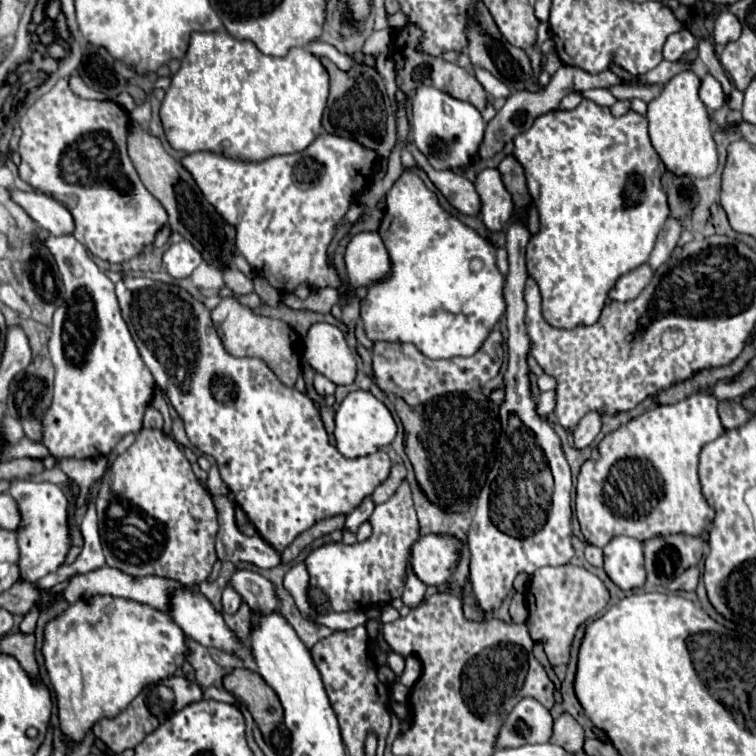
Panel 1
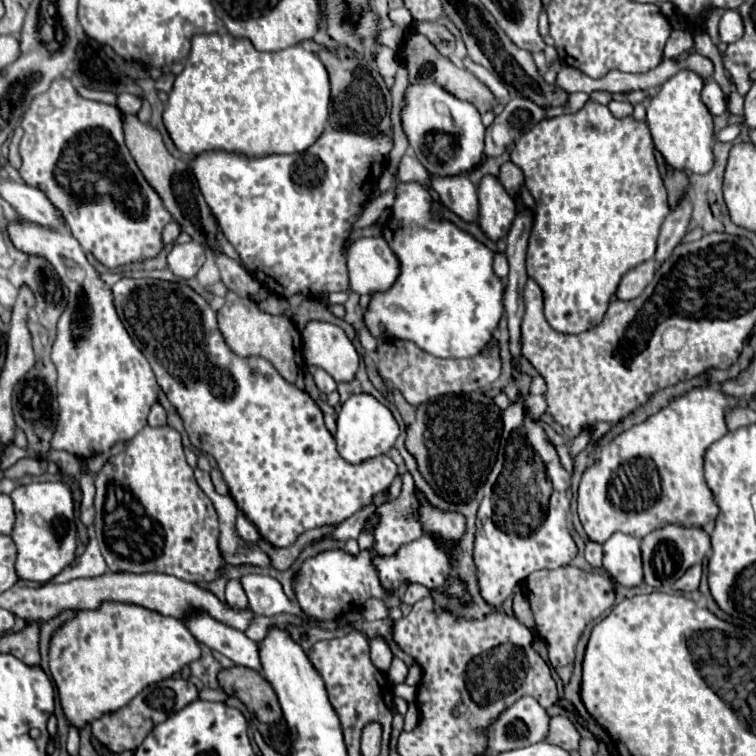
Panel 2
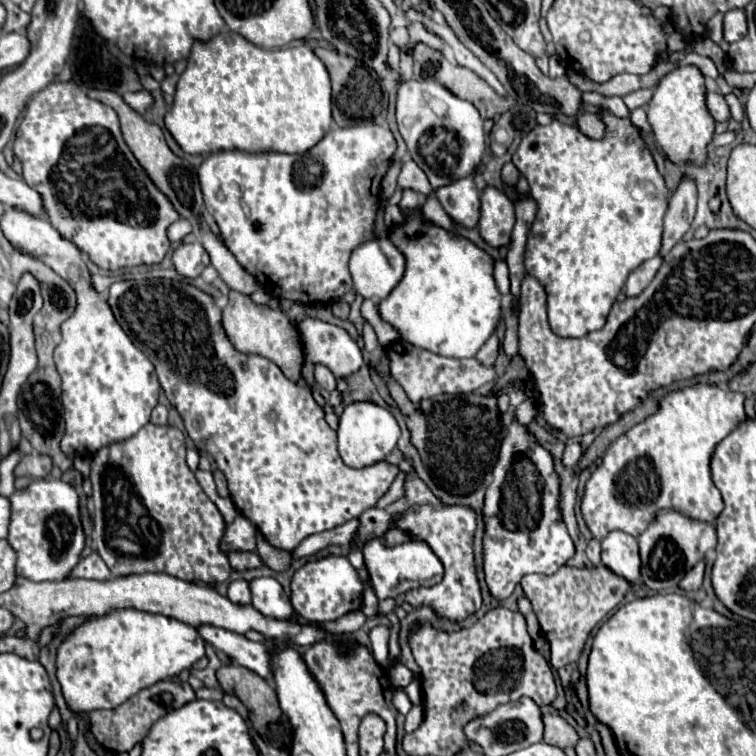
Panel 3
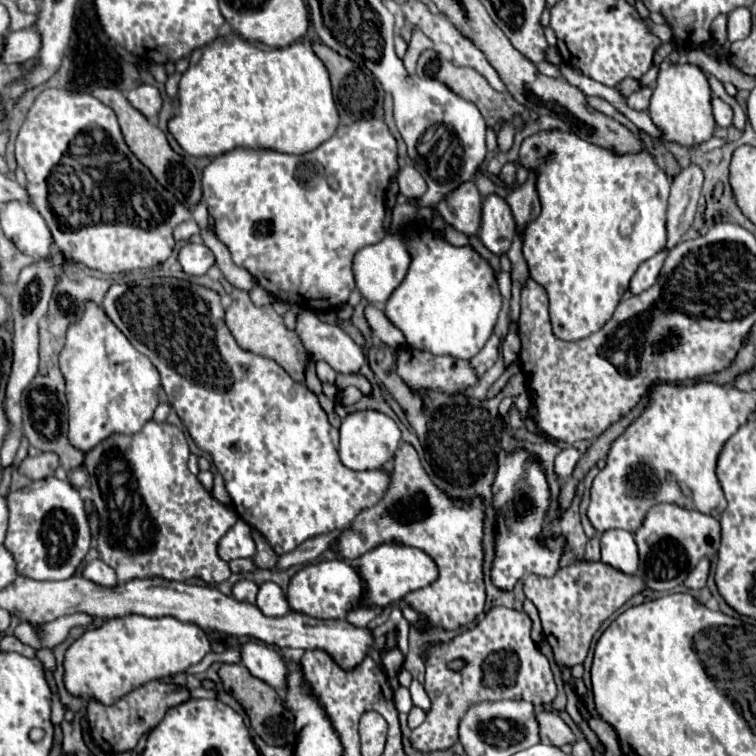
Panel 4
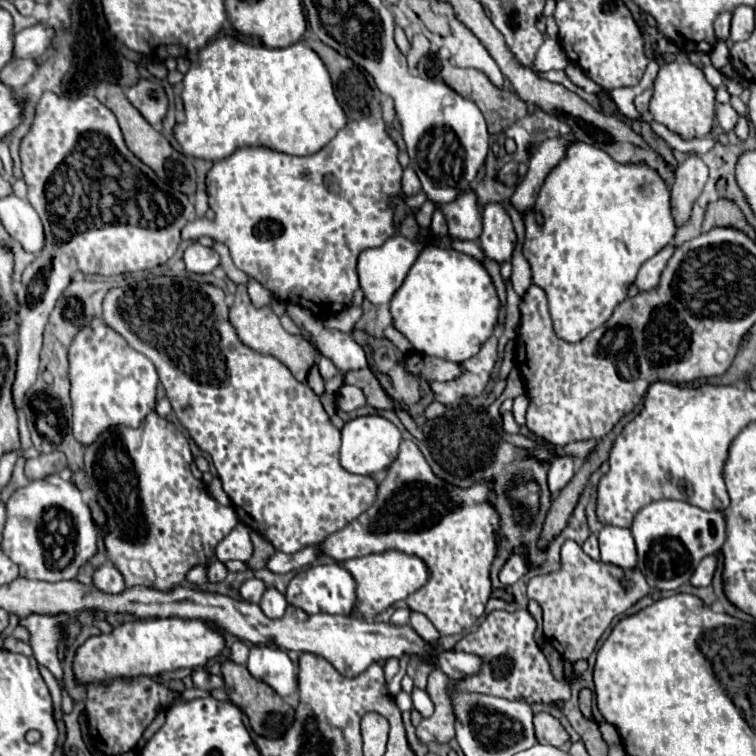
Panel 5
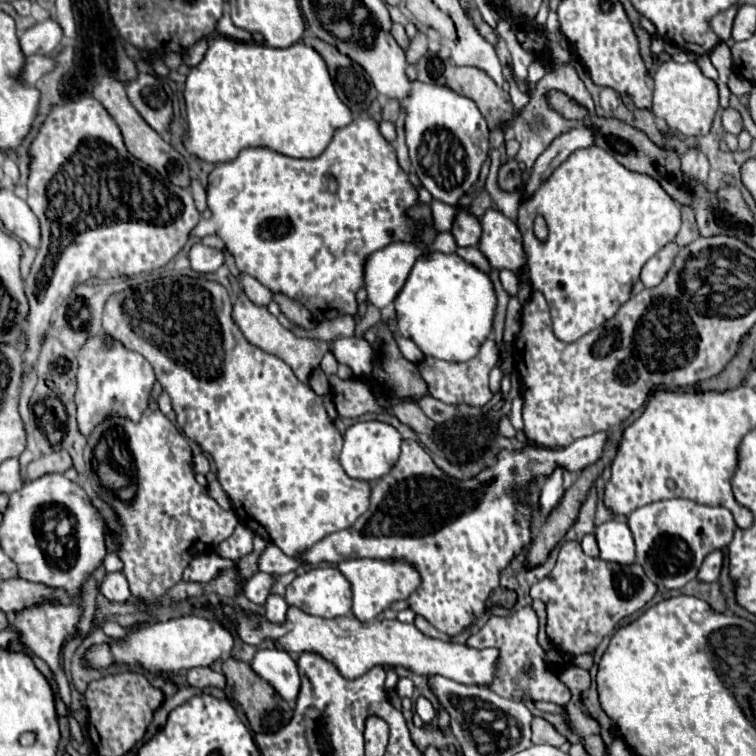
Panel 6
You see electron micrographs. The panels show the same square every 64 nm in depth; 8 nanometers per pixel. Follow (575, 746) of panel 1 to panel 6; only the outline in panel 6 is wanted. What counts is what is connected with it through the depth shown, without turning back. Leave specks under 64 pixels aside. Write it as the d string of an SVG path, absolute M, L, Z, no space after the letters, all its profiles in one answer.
M544 718L532 720L532 744L552 744L562 746L566 738L554 730L552 724L548 724Z

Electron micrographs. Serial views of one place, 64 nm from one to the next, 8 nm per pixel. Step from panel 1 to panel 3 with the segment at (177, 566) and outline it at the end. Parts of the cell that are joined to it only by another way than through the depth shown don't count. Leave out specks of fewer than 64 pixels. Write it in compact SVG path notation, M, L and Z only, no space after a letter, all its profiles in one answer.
M146 424L136 436L100 448L90 462L92 502L96 508L92 548L114 576L164 572L186 582L202 580L206 584L218 584L228 580L232 568L228 558L220 552L220 538L226 530L224 516L220 516L216 504L212 504L200 484L196 484L192 470L186 466L186 442L180 430Z

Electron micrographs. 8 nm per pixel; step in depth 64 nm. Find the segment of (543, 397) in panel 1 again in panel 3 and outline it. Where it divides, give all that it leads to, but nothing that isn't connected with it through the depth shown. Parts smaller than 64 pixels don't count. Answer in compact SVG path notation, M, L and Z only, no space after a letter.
M530 398L526 402L522 402L518 408L516 408L516 422L518 424L530 424L534 420L534 416L538 414L538 408L536 408L536 402Z

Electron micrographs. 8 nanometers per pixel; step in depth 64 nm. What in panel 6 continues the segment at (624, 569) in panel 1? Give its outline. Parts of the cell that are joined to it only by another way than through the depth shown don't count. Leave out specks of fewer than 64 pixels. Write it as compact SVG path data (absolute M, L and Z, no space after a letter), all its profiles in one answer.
M610 520L596 528L596 542L600 548L600 558L616 564L632 564L634 562L634 544L632 532L628 532L628 524L624 520Z

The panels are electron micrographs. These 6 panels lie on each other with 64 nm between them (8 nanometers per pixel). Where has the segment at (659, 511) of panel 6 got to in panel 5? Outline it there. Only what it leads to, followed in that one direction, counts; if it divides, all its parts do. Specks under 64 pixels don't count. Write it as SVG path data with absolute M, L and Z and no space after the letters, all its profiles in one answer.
M658 500L644 506L634 516L630 530L638 542L638 570L658 590L678 590L692 578L700 560L720 552L726 540L722 510L702 510L684 500Z

